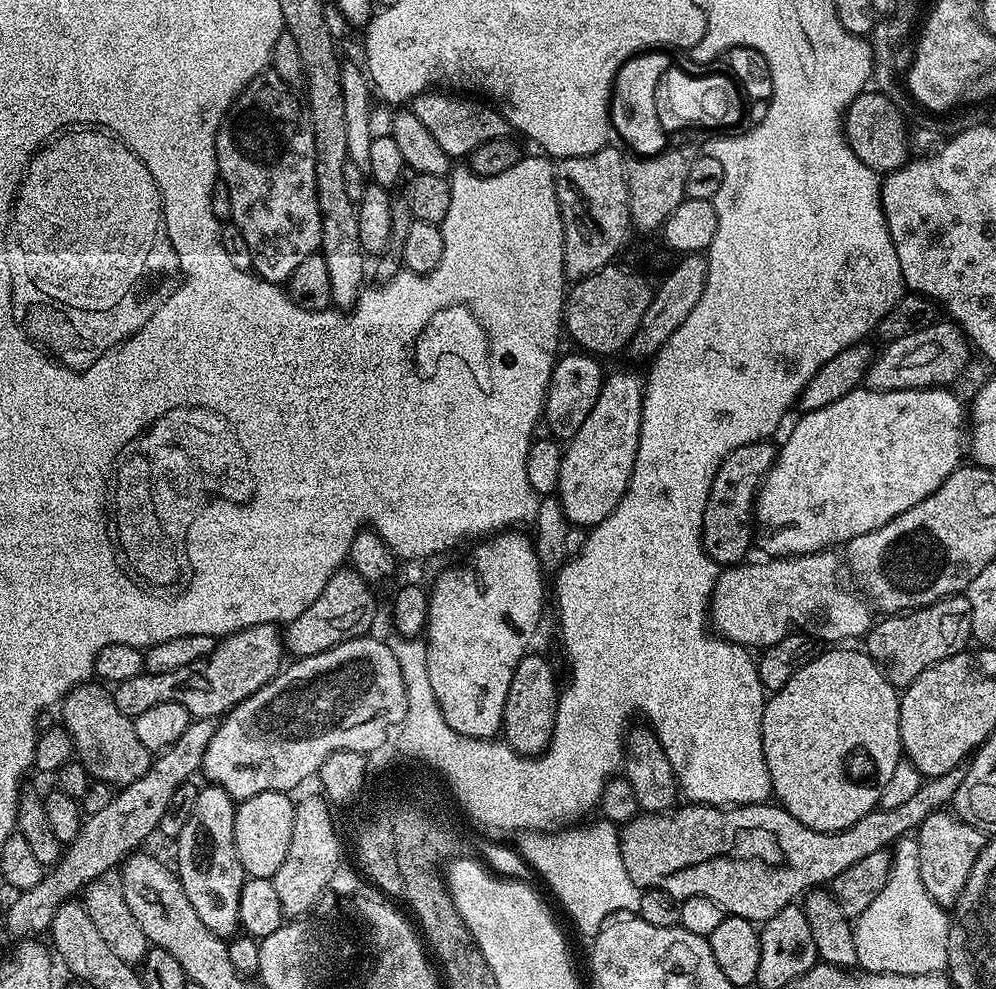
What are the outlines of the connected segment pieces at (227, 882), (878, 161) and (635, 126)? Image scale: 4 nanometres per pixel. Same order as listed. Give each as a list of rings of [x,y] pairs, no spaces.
[[[205,783],[199,789],[182,832],[175,839],[177,858],[174,871],[182,890],[186,890],[186,898],[190,898],[190,906],[194,906],[206,930],[221,938],[235,937],[240,928],[238,898],[246,879],[234,846],[235,813],[236,804],[232,796],[214,783]]]
[[[865,90],[854,98],[854,102],[848,104],[848,112],[844,115],[844,137],[848,140],[850,150],[858,154],[858,158],[870,166],[877,174],[887,174],[900,168],[910,156],[910,128],[904,125],[904,116],[901,109],[877,90]]]
[[[648,50],[637,53],[620,68],[613,84],[612,103],[609,104],[610,124],[613,131],[634,150],[639,157],[656,156],[665,149],[666,133],[656,114],[654,95],[656,86],[672,66],[669,53],[662,50]]]

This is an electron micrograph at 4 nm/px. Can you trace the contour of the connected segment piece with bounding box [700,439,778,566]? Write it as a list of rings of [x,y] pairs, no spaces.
[[[771,439],[750,442],[746,446],[738,446],[718,466],[716,482],[712,485],[712,493],[708,495],[706,510],[702,518],[702,534],[706,554],[715,564],[735,566],[745,559],[748,547],[754,544],[754,509],[756,496],[764,475],[772,468],[778,451]]]

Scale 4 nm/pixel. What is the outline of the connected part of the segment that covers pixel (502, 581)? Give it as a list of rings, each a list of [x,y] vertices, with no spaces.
[[[505,530],[497,532],[491,538],[477,543],[469,558],[468,564],[460,564],[457,568],[448,568],[436,580],[436,585],[430,588],[428,597],[428,627],[426,629],[426,643],[428,646],[428,669],[430,670],[430,686],[434,690],[434,698],[438,698],[438,706],[442,710],[442,718],[454,730],[463,736],[478,738],[479,740],[493,739],[504,727],[504,707],[506,694],[510,690],[510,678],[514,678],[514,670],[518,662],[529,651],[528,643],[540,624],[540,615],[544,612],[544,581],[546,576],[541,572],[539,560],[533,541],[524,537],[520,530]]]

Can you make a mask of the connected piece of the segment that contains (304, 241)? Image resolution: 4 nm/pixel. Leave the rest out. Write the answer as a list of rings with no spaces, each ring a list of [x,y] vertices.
[[[266,70],[262,74],[258,74],[252,81],[241,90],[236,101],[228,110],[228,115],[220,124],[220,134],[218,137],[218,155],[216,158],[216,170],[219,179],[226,182],[226,186],[230,190],[230,217],[231,223],[238,226],[238,230],[242,230],[242,234],[246,238],[246,246],[248,253],[252,259],[251,271],[257,276],[261,276],[264,280],[269,280],[272,284],[283,285],[291,278],[294,270],[305,262],[306,258],[320,252],[320,239],[322,238],[322,218],[320,217],[320,207],[318,206],[318,194],[316,193],[316,151],[314,150],[314,126],[312,119],[308,113],[305,101],[295,96],[293,85],[284,81],[277,72]]]

